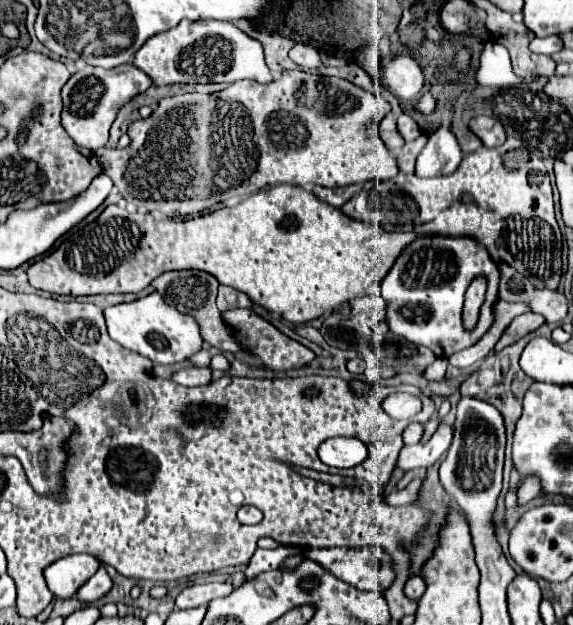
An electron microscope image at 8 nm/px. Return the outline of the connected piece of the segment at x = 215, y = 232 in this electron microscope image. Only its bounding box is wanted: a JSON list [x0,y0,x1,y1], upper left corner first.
[27,184,419,322]

